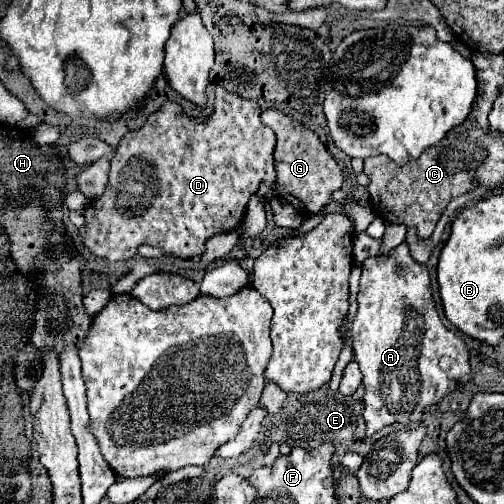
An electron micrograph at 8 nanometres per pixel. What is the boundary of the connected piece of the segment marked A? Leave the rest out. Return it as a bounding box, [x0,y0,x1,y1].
[352,246,470,436]

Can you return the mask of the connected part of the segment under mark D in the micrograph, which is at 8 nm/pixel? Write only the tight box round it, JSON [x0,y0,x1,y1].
[78,88,276,262]

